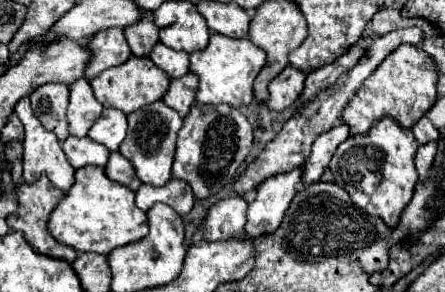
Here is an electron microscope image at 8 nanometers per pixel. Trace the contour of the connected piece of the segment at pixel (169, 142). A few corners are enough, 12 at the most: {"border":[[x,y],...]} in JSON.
{"border":[[156,100],[128,116],[120,152],[144,184],[172,178],[182,118]]}

